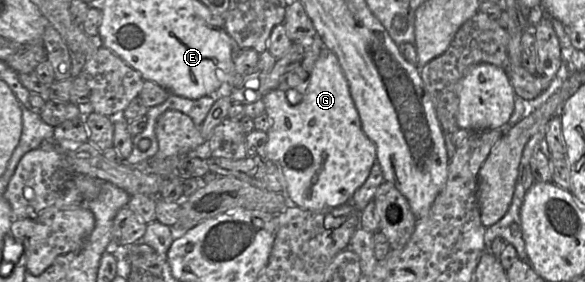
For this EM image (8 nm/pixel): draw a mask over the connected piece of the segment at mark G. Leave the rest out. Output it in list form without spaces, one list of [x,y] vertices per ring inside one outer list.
[[[324,47],[307,79],[300,79],[294,72],[290,72],[276,89],[263,97],[263,101],[270,118],[266,158],[280,169],[285,178],[285,190],[291,200],[298,207],[313,211],[331,209],[349,202],[370,174],[376,161],[376,146],[362,129],[357,107],[337,55]]]

